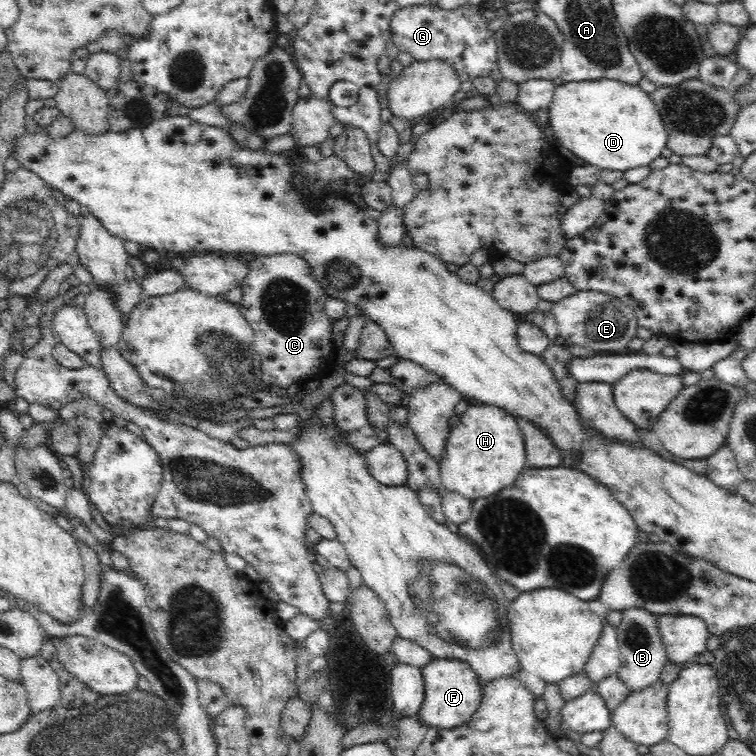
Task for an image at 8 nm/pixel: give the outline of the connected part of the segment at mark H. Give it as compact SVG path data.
M493 405L469 406L458 426L451 430L446 454L439 464L444 488L473 501L514 484L518 474L527 467L524 440L514 420L504 409Z

